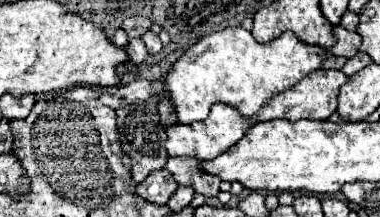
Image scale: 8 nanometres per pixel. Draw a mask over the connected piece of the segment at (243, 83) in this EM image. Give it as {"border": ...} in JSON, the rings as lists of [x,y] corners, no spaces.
{"border":[[[240,26],[224,28],[202,38],[180,56],[180,62],[176,64],[178,68],[174,66],[166,76],[166,88],[176,106],[178,122],[182,124],[204,120],[210,106],[216,102],[234,106],[242,116],[250,118],[256,116],[272,96],[292,88],[302,78],[322,68],[326,58],[326,48],[304,44],[294,32],[284,32],[268,44],[258,44],[254,36]]]}

